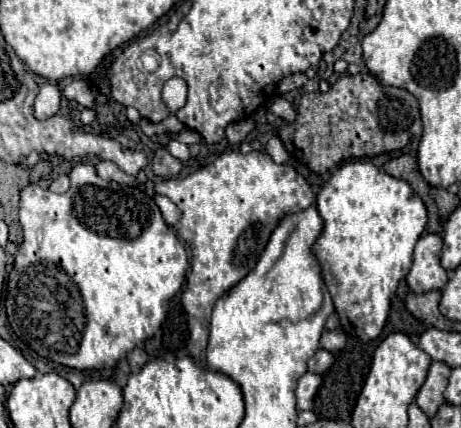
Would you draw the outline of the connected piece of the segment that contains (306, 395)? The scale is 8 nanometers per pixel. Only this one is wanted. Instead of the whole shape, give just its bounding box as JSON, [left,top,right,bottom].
[297,371,321,411]

